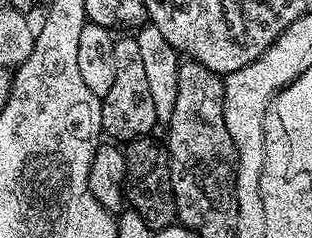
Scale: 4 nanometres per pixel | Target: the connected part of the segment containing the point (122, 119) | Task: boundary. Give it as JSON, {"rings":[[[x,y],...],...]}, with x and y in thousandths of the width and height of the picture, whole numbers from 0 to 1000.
{"rings":[[[381,155],[365,181],[372,218],[372,324],[359,336],[359,374],[324,416],[327,555],[343,584],[401,605],[426,580],[490,567],[494,529],[510,525],[500,445],[487,437],[487,382],[474,374],[474,315],[462,303],[462,235],[449,235],[449,185],[439,155]]]}

